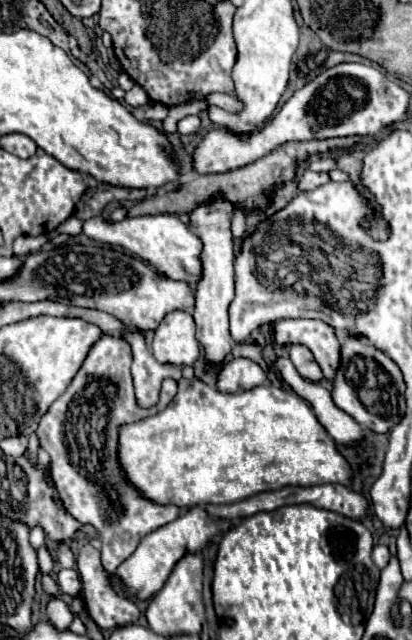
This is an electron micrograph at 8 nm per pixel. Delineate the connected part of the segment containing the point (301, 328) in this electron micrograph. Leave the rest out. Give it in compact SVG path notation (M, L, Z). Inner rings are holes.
M281 319L273 323L273 335L275 343L281 347L305 345L313 353L323 375L329 381L333 379L341 345L327 323L313 319Z

